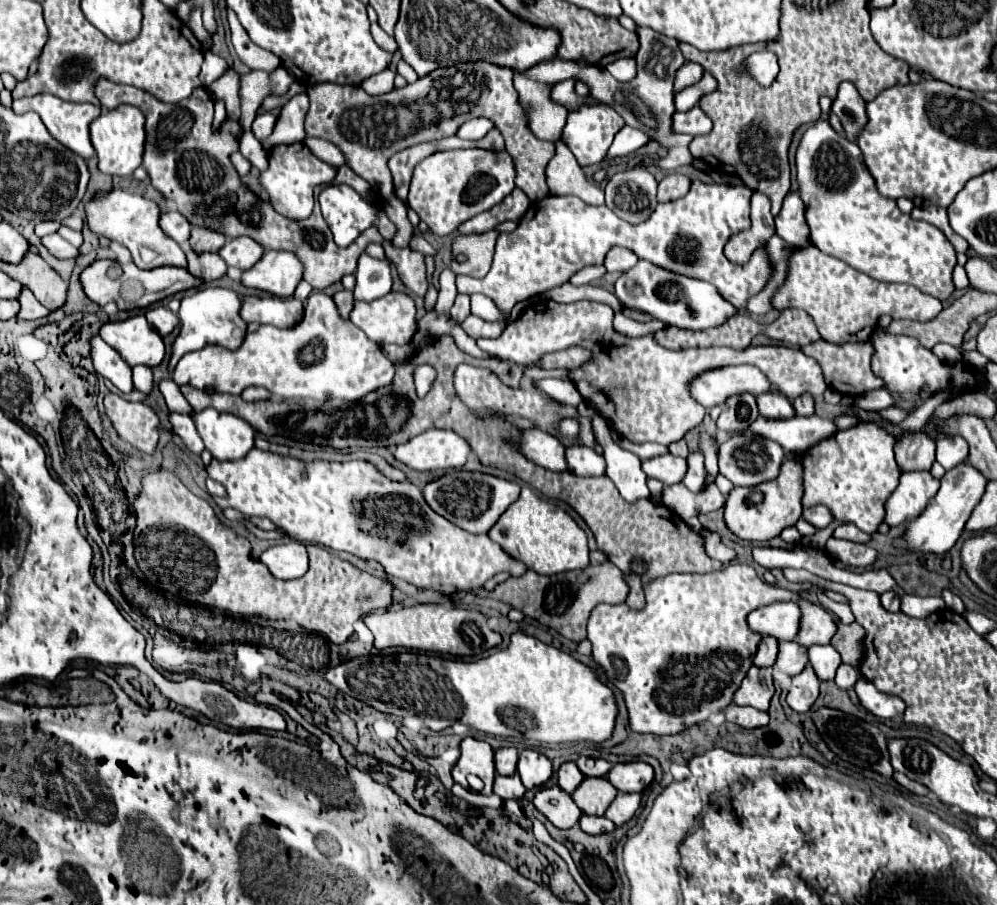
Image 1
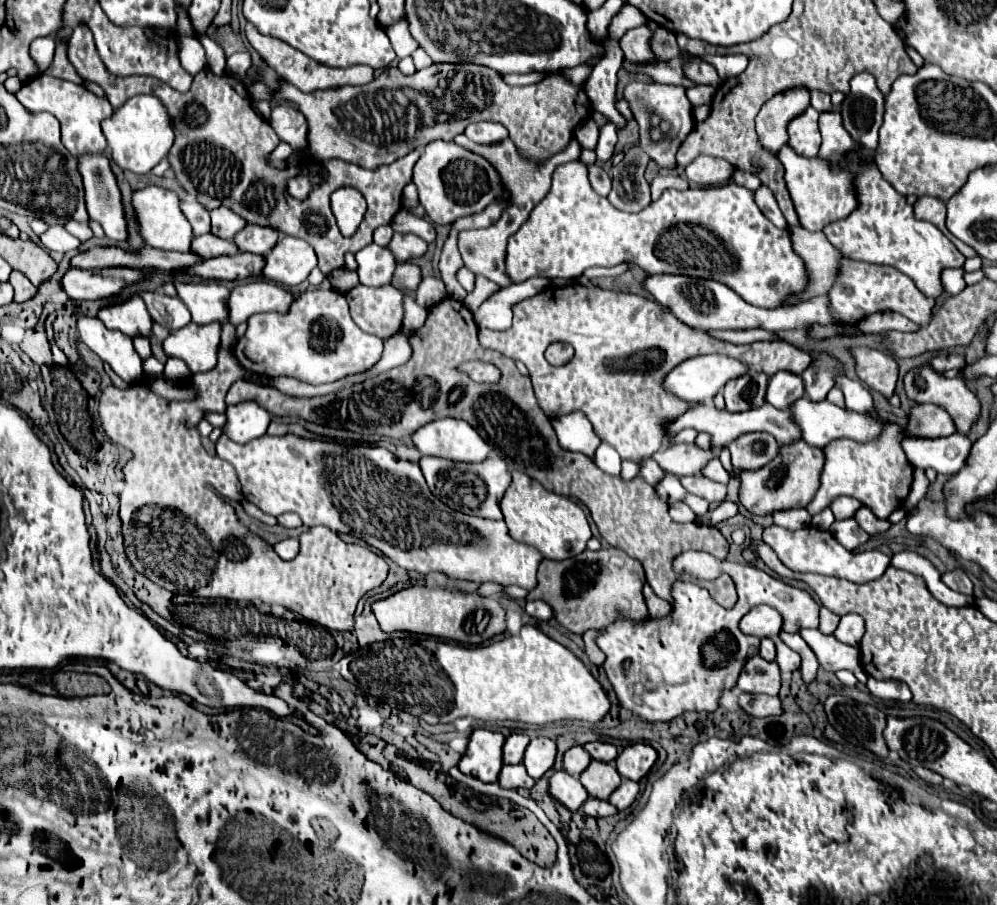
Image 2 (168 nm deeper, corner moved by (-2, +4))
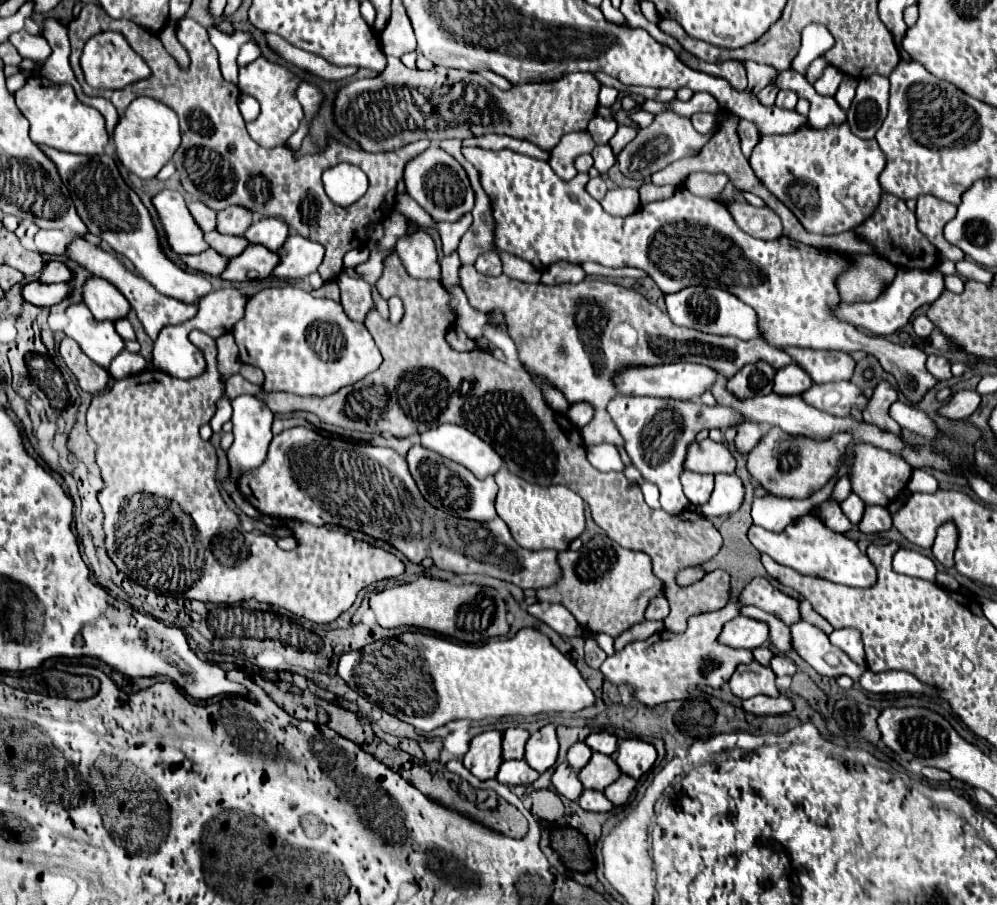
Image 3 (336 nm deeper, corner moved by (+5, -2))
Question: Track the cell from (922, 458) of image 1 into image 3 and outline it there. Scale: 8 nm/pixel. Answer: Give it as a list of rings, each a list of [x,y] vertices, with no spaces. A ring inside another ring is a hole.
[[[958,391],[952,401],[940,407],[940,415],[946,419],[964,419],[976,411],[980,405],[980,395],[976,391]]]

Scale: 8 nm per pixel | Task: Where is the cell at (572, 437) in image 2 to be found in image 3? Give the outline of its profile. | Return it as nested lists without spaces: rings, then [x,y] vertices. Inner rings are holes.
[[[644,481],[644,483],[640,485],[640,489],[642,489],[642,495],[644,495],[648,507],[658,509],[658,487],[652,485],[652,483],[648,483],[648,481]]]

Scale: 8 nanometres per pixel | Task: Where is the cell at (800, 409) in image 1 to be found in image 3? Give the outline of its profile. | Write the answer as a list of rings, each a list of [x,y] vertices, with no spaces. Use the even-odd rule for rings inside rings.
[[[782,347],[782,351],[792,355],[798,367],[804,367],[804,371],[808,371],[812,383],[848,381],[854,371],[854,361],[844,351],[816,351],[798,347]]]

